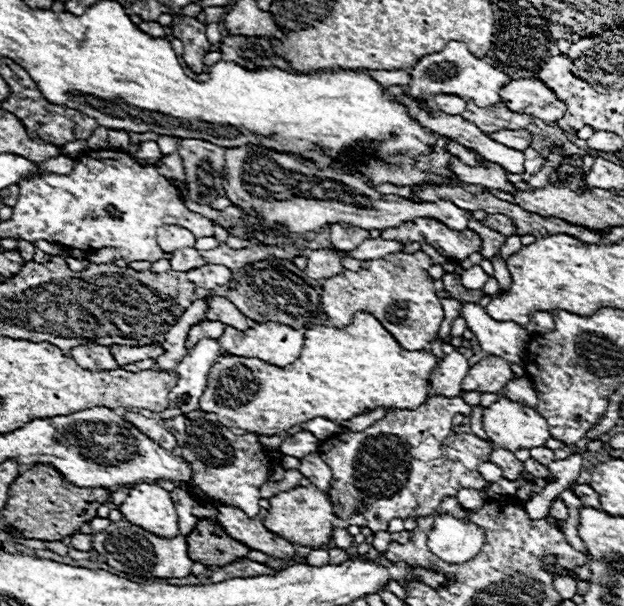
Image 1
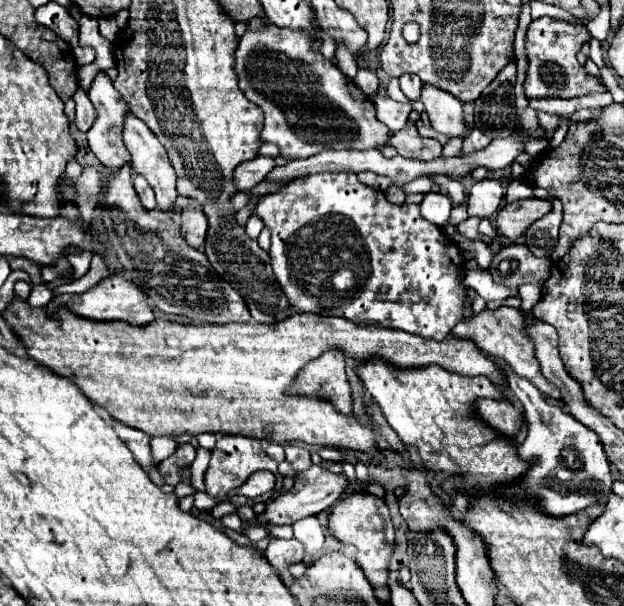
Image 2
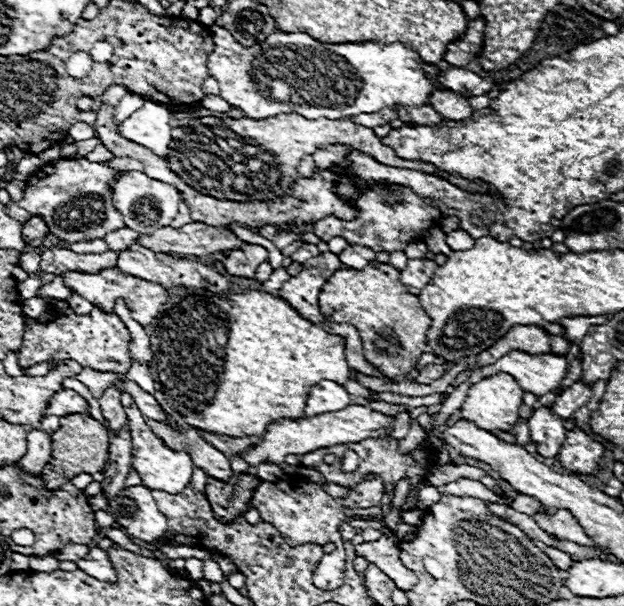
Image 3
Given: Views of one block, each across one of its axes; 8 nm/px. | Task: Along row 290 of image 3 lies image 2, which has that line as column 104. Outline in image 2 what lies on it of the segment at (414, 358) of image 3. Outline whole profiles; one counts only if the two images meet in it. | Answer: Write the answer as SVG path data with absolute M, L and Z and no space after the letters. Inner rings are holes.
M14 296L14 300L2 312L2 318L10 324L12 332L20 338L26 354L36 362L48 366L58 376L66 376L72 380L90 402L108 410L108 414L136 430L146 432L148 436L180 436L180 434L242 434L248 438L268 440L276 444L284 442L306 442L312 446L330 446L340 450L354 450L374 454L376 448L376 428L372 424L364 426L358 416L342 416L332 404L324 404L322 400L304 398L304 396L286 396L288 386L296 380L298 370L314 360L326 350L338 348L350 354L356 362L364 362L364 358L380 356L394 364L396 368L416 368L426 364L438 364L448 372L456 372L460 376L486 376L500 390L504 390L504 374L472 340L462 338L446 338L442 342L424 340L420 336L388 330L382 326L358 326L344 318L332 318L322 314L302 314L294 312L294 316L278 322L278 324L192 324L170 320L166 316L158 316L150 324L128 324L122 320L84 320L84 316L76 316L68 312L64 306L56 312L48 314L46 308L32 308L26 300Z

